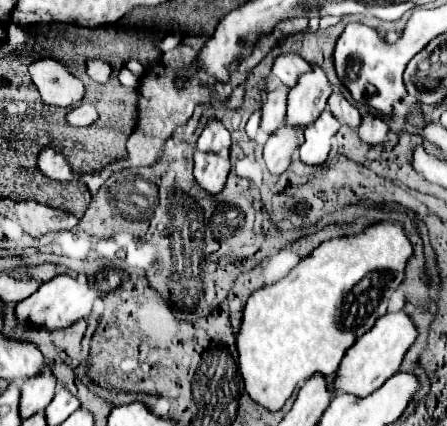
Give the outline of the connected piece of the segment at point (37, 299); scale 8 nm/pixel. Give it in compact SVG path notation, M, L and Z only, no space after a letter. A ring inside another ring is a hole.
M107 267L105 271L97 273L93 281L87 283L77 281L71 275L55 275L53 279L45 281L39 287L39 291L35 291L31 297L27 297L23 303L17 305L17 315L21 321L27 321L29 325L47 325L47 329L69 327L77 319L83 319L91 313L95 299L117 291L125 279L127 279L127 271L119 267Z

